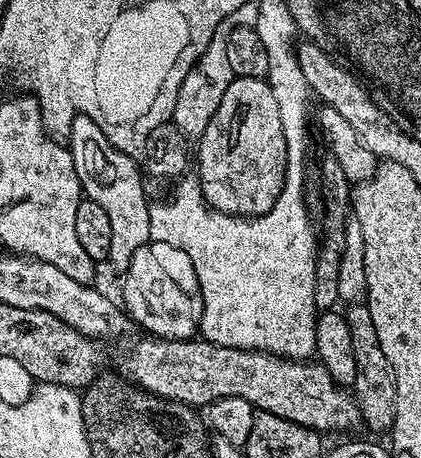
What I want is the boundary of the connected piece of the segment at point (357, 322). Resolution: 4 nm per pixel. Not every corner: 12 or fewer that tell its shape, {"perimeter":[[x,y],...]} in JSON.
{"perimeter":[[350,304],[359,415],[385,435],[396,416],[392,364],[372,312]]}

